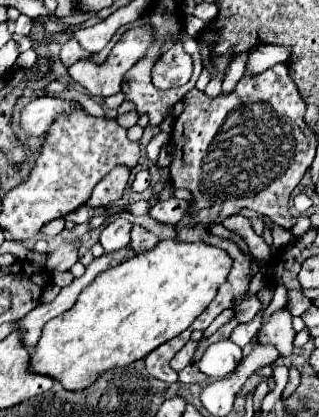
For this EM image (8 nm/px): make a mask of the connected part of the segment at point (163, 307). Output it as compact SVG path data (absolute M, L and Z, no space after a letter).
M160 241L152 251L140 253L104 273L100 273L78 297L72 309L48 321L42 329L40 341L30 353L30 373L52 377L62 383L66 391L82 391L90 387L98 375L116 367L126 367L144 359L158 345L180 335L216 297L218 287L226 281L232 269L232 259L226 251L206 243Z

